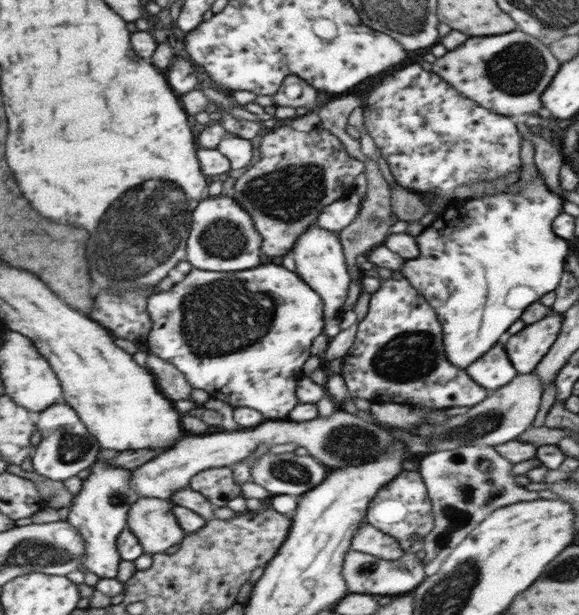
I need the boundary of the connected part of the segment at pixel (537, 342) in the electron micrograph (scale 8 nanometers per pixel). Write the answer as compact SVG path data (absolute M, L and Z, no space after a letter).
M548 312L543 320L528 324L520 332L510 336L504 344L504 352L512 356L512 364L520 374L533 372L537 362L546 355L559 334L563 316Z

